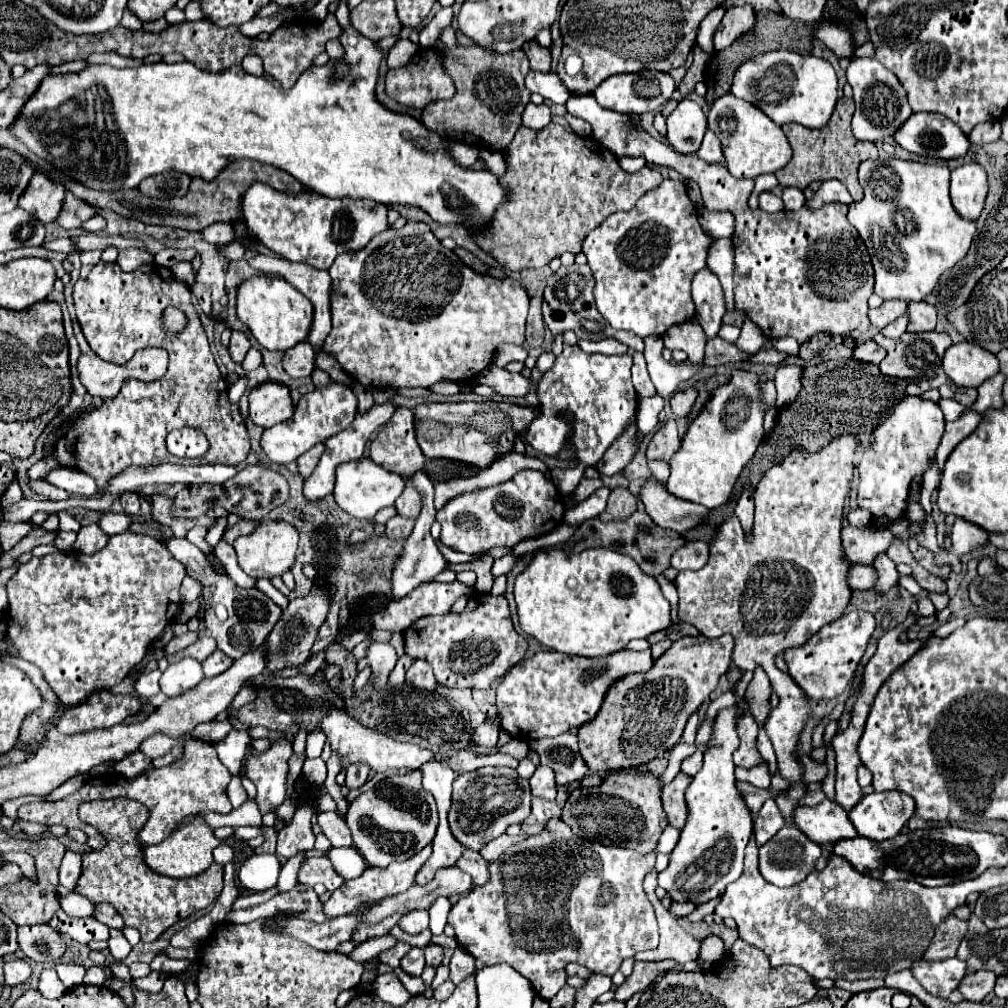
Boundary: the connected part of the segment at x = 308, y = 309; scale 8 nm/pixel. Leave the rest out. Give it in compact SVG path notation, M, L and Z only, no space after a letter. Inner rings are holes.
M254 274L238 286L236 316L244 326L248 326L252 336L264 348L286 352L288 348L292 348L294 344L298 344L308 336L312 324L312 304L286 280L278 276Z

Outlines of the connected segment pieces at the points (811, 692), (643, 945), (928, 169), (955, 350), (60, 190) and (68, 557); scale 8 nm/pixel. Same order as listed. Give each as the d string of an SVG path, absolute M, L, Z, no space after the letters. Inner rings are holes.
M854 610L850 614L844 614L838 622L824 626L814 638L810 638L810 642L806 642L806 646L788 648L784 652L784 662L788 666L788 674L810 700L838 698L850 684L850 680L856 672L856 666L866 652L866 644L872 636L874 628L876 628L876 620L870 612Z
M546 822L544 824L544 832L528 836L526 840L510 846L506 850L506 854L502 854L494 864L490 864L490 880L484 886L474 886L466 896L462 896L452 906L452 910L448 914L448 924L456 932L458 946L462 946L466 952L470 952L476 960L484 962L486 966L494 966L494 964L508 964L508 966L512 966L516 972L520 972L524 978L528 978L532 982L532 986L534 986L534 990L538 992L540 998L550 1000L566 982L564 966L568 962L578 962L582 966L588 966L590 972L602 972L602 974L612 976L618 970L618 966L622 964L624 958L632 958L638 952L654 950L658 946L656 914L654 914L654 908L652 908L652 904L646 898L646 892L642 888L644 878L654 870L654 860L656 860L656 854L638 854L636 850L624 850L624 848L602 846L598 842L588 842L584 838L578 838L564 822Z
M864 160L858 168L858 182L864 188L864 198L860 202L850 204L848 220L862 236L868 254L874 266L874 294L884 300L922 300L936 286L942 272L962 260L972 244L976 224L970 220L958 218L952 208L948 186L950 186L950 170L940 164L920 164L920 162L904 162L904 160Z
M960 342L946 350L942 368L956 386L978 388L982 382L998 374L998 360L994 354L972 342Z
M36 172L34 178L30 180L30 186L18 200L18 206L34 214L42 224L48 224L58 218L64 194L66 188L62 184L54 182L44 172Z
M124 532L112 536L104 550L86 556L74 552L54 552L42 558L32 558L20 564L8 580L8 638L18 648L20 658L36 664L48 686L60 702L74 706L88 698L94 690L120 684L128 672L144 658L150 642L170 624L180 608L178 588L186 568L182 562L154 538L144 534Z

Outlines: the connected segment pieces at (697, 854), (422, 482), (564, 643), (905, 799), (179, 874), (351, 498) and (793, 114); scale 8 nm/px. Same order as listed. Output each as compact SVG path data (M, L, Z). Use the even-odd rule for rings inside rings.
M732 706L720 710L714 724L714 734L704 750L704 766L686 788L686 804L690 810L688 822L682 828L680 840L670 854L670 864L658 876L658 884L676 902L702 904L724 894L726 886L742 874L744 848L752 834L752 814L748 806L738 798L732 752L740 740L736 734L736 718L742 712Z
M424 472L414 474L410 480L414 482L416 490L420 492L424 506L422 506L422 512L420 512L420 516L416 520L416 526L414 526L412 534L402 544L400 556L394 560L392 578L390 578L390 584L392 584L392 600L400 600L406 594L410 594L416 586L434 580L434 576L440 574L444 570L444 566L446 566L446 560L442 558L442 554L438 552L438 548L434 544L434 538L430 536L430 526L432 526L432 520L436 516L436 508L434 508L434 502L432 502L432 498L434 498L434 484L432 484L432 480Z
M560 548L540 550L516 578L514 596L518 604L520 628L550 650L566 654L608 656L626 648L630 640L648 638L650 634L666 630L672 624L670 604L664 598L658 582L644 574L632 558L626 558L614 550L590 548L582 554L566 554Z
M874 792L862 796L862 800L848 812L848 816L860 836L882 842L884 838L894 838L910 820L914 810L916 802L908 794Z
M194 820L194 822L184 824L178 830L174 830L174 834L170 838L166 838L166 842L144 848L144 860L146 860L148 868L154 870L156 874L170 876L170 878L194 878L210 868L210 864L214 862L212 850L218 844L220 844L220 840L212 834L212 830L202 820Z
M360 458L336 468L336 504L358 520L372 520L378 510L382 510L384 506L392 506L396 498L402 494L402 490L404 480L398 474L374 464L370 458Z
M774 50L758 54L746 64L742 64L734 74L730 92L758 106L778 126L796 122L810 130L820 130L828 124L838 102L838 78L830 62L824 58Z

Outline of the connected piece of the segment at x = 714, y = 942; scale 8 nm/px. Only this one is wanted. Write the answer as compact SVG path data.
M710 934L710 936L706 936L706 938L702 940L698 958L700 958L702 962L718 962L718 960L724 956L724 952L726 952L726 950L724 950L722 938L716 936L716 934Z

